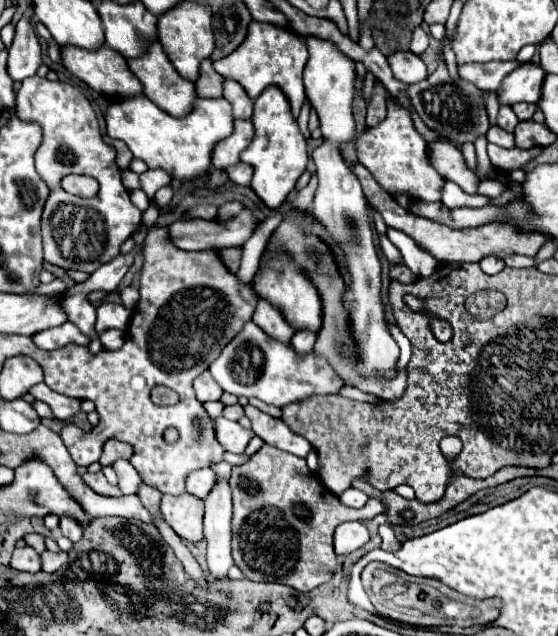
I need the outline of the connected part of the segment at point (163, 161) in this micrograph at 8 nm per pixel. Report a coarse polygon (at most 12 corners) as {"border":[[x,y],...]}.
{"border":[[144,95],[110,103],[106,131],[150,169],[206,175],[234,131],[226,99],[176,119]]}

